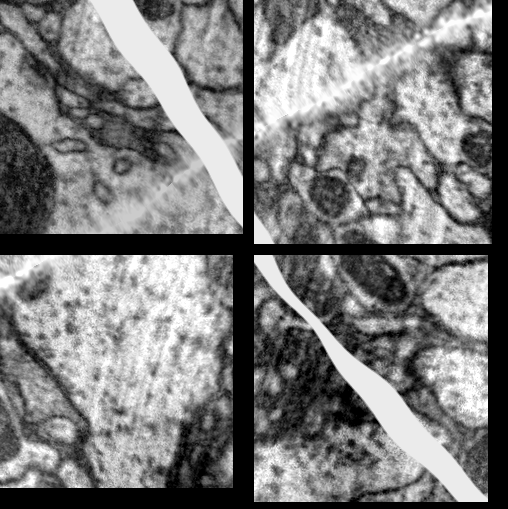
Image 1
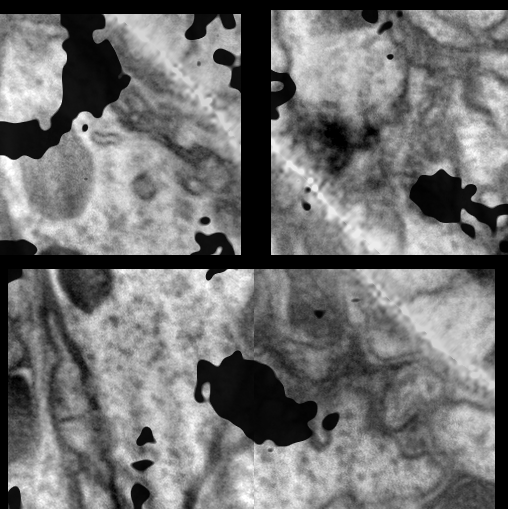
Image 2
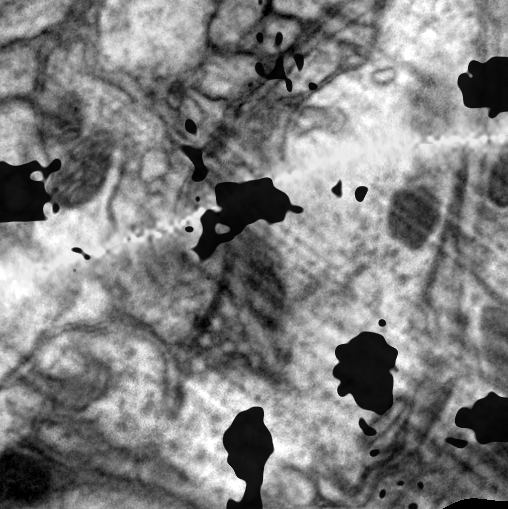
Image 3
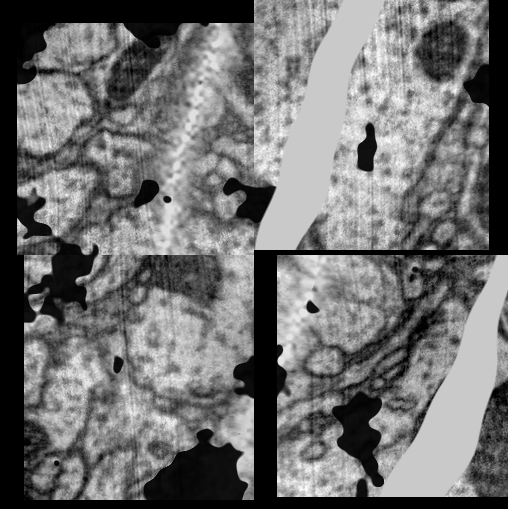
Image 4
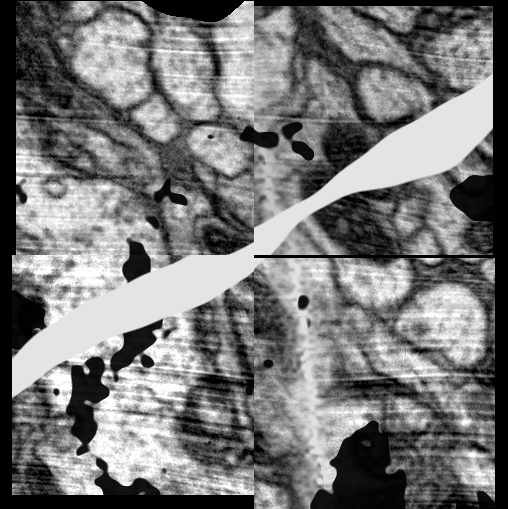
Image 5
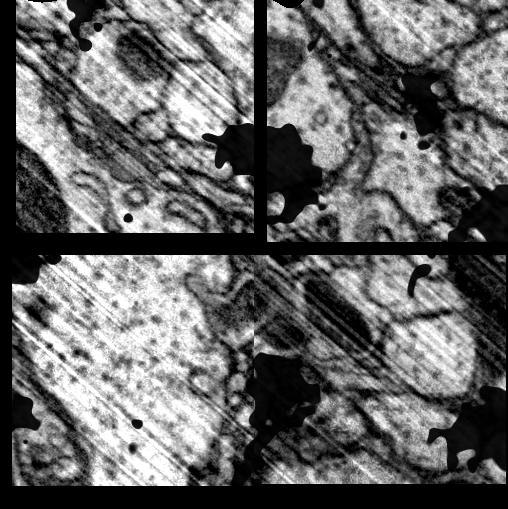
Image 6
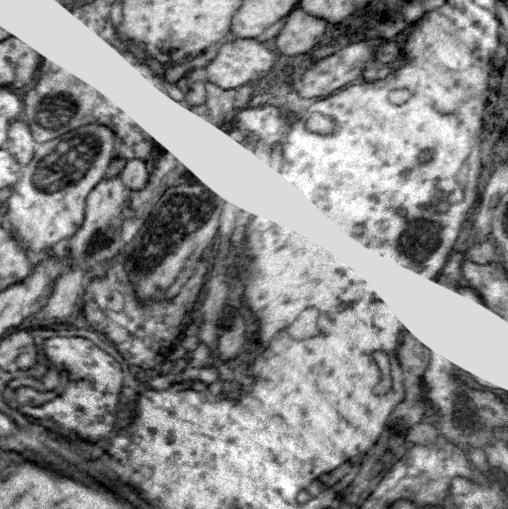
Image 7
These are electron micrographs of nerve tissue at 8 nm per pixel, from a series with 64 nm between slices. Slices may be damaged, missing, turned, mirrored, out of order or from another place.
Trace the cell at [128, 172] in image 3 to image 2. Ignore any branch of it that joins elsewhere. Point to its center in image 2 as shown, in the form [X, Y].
[381, 215]

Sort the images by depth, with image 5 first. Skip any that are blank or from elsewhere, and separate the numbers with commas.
5, 7, 3, 2, 4, 1, 6

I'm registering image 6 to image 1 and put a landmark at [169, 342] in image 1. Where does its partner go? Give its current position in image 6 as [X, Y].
[173, 379]

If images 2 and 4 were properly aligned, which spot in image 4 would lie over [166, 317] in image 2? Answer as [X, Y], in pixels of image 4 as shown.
[359, 91]

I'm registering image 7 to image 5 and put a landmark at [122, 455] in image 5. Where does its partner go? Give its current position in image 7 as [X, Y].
[318, 393]

